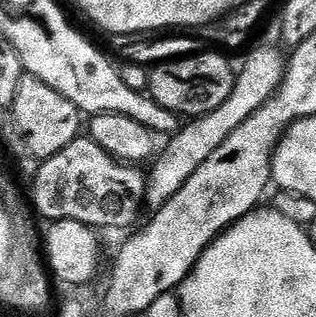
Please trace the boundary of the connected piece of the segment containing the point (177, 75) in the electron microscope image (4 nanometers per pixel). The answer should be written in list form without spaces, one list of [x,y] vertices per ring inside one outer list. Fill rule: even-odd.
[[[197,52],[188,58],[177,58],[170,62],[161,62],[148,70],[147,93],[162,108],[178,116],[199,116],[214,112],[226,96],[230,96],[234,81],[234,66],[220,54]]]

